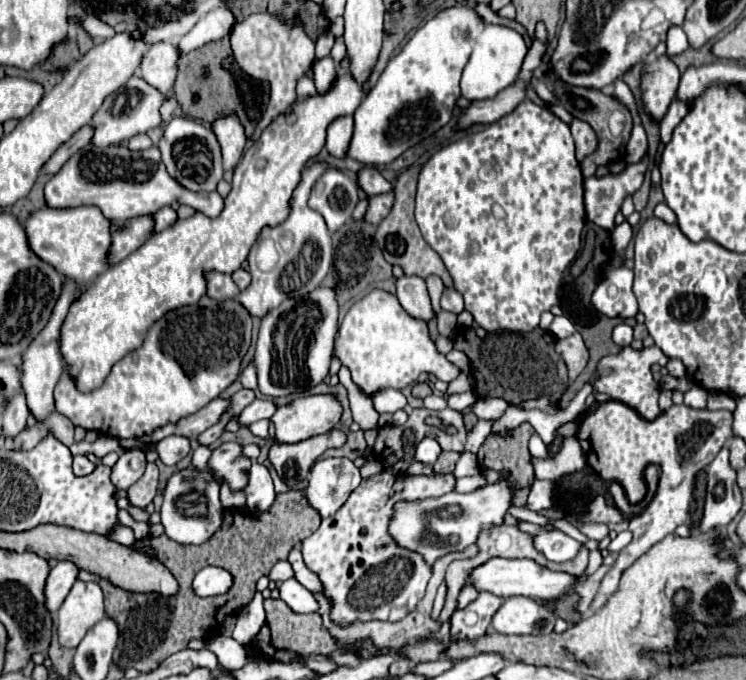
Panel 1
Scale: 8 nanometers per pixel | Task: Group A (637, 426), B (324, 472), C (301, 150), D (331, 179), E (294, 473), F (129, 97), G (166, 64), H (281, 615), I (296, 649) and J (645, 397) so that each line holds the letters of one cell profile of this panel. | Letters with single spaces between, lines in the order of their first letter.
A
B
C
D
E
F
G
H I
J

